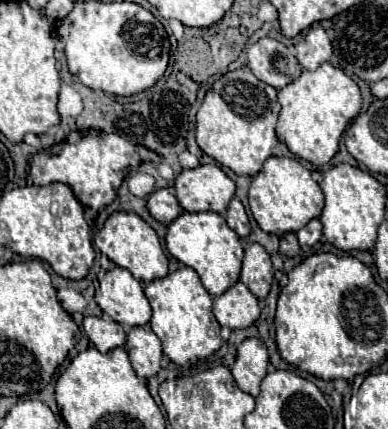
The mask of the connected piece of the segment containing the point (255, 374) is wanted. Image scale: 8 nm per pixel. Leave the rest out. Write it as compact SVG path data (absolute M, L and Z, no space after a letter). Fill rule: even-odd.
M244 339L236 353L236 363L232 367L232 375L238 387L256 397L260 391L260 383L266 377L268 369L268 349L262 339Z

